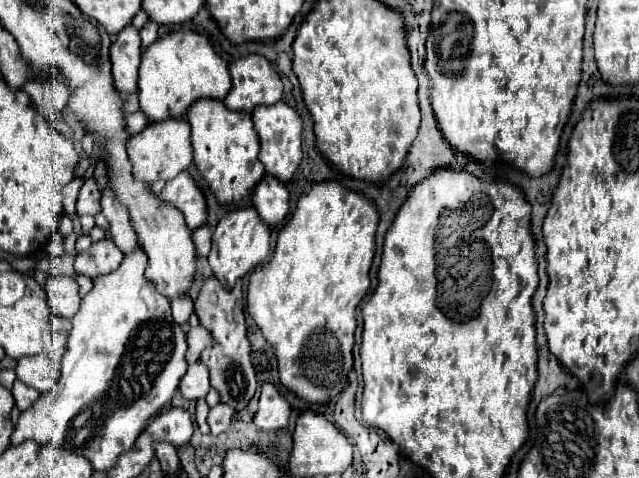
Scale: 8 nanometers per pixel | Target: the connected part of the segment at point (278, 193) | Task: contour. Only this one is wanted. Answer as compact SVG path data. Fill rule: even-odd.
M265 175L255 185L251 199L257 213L261 213L261 219L271 227L279 225L289 213L289 193L277 177Z

